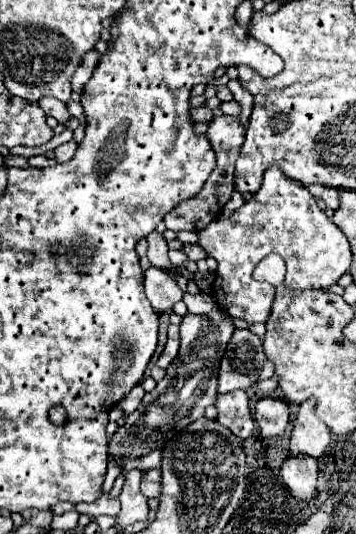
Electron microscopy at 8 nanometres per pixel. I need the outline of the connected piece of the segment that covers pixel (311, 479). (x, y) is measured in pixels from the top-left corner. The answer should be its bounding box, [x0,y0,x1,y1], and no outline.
[280,454,318,502]

